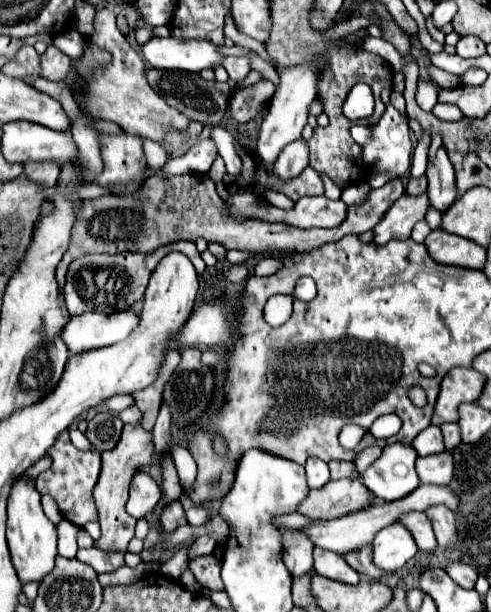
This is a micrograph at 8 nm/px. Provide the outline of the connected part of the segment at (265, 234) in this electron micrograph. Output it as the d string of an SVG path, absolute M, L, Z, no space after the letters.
M180 175L180 177L168 177L168 179L156 179L156 177L148 177L144 189L136 195L104 195L98 199L90 199L90 201L82 201L78 211L76 211L76 221L72 225L72 237L70 237L70 245L62 257L62 261L56 267L56 281L58 287L62 291L64 283L66 283L66 271L68 265L74 259L80 259L84 255L90 253L154 253L158 247L180 241L180 239L198 239L204 237L206 241L216 241L220 245L224 245L226 249L248 249L254 253L270 253L270 251L290 251L290 253L300 253L300 251L312 251L322 247L324 243L330 241L340 241L344 235L358 235L364 231L370 231L382 217L384 213L392 207L392 203L404 195L404 185L400 179L394 179L392 183L386 183L380 189L372 189L368 193L368 197L364 199L364 203L360 205L350 205L348 207L348 215L344 219L344 223L340 223L338 227L332 229L298 229L298 227L288 227L282 223L260 223L260 221L252 221L252 223L232 223L232 219L228 219L228 211L224 211L224 201L220 199L216 185L208 179L208 177L200 177L200 175Z

